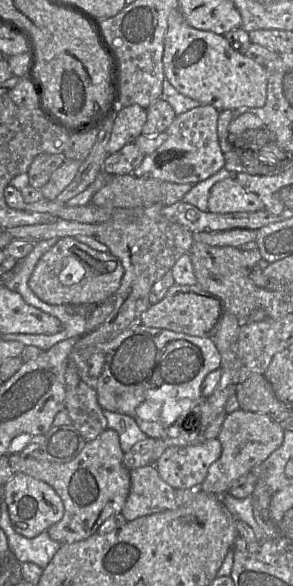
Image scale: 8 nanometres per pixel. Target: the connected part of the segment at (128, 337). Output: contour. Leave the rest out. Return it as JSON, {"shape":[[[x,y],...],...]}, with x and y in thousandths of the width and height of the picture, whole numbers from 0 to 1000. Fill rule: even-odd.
{"shape":[[[485,553],[420,565],[369,584],[307,590],[287,601],[263,601],[249,590],[232,619],[235,614],[256,619],[273,645],[328,667],[334,688],[355,701],[454,712],[478,734],[529,751],[597,747],[608,742],[594,741],[631,735],[481,717],[468,710],[471,693],[495,683],[543,683],[560,691],[563,672],[584,672],[584,667],[672,686],[700,643],[754,626],[754,606],[724,577],[648,573]],[[324,606],[348,606],[352,626],[338,640],[317,643],[304,635],[304,613]]]}

